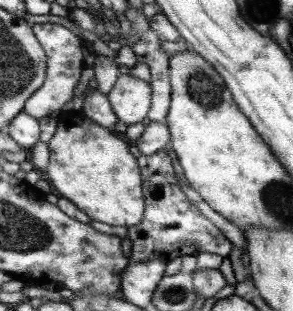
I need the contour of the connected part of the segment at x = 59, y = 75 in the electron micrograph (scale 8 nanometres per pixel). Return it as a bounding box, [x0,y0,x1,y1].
[25,23,87,119]

